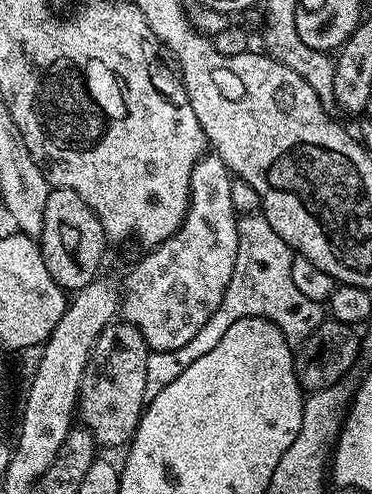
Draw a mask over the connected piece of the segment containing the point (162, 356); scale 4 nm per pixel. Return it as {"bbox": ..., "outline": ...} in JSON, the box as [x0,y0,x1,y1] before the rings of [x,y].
{"bbox":[145,212,326,403],"outline":[[[259,212],[241,216],[236,222],[238,227],[238,259],[234,259],[234,275],[230,275],[230,283],[226,287],[226,295],[222,295],[222,303],[206,325],[190,343],[178,347],[178,351],[149,352],[146,359],[146,395],[145,402],[151,403],[154,398],[166,391],[166,387],[176,384],[182,371],[192,369],[197,359],[207,355],[210,350],[222,340],[222,335],[238,319],[247,317],[264,317],[273,321],[282,331],[282,335],[290,343],[305,341],[313,329],[317,329],[326,320],[326,309],[319,301],[306,299],[302,291],[294,283],[290,267],[294,251],[270,227],[268,220]]]}

